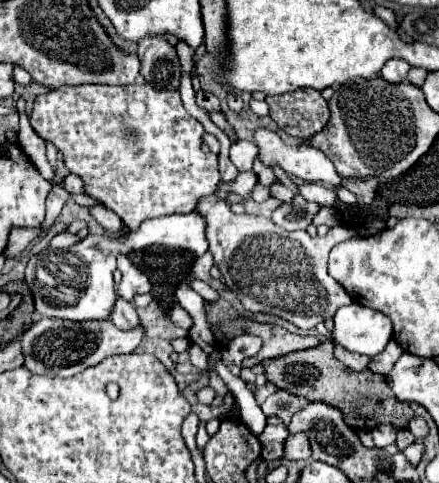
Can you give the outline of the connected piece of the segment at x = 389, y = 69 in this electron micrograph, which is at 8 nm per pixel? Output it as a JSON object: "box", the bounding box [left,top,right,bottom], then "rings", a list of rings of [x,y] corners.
{"box":[381,59,411,83],"rings":[[[389,59],[385,63],[385,67],[381,69],[381,75],[389,83],[403,83],[407,79],[409,69],[411,69],[411,65],[407,61],[403,61],[403,59]]]}

